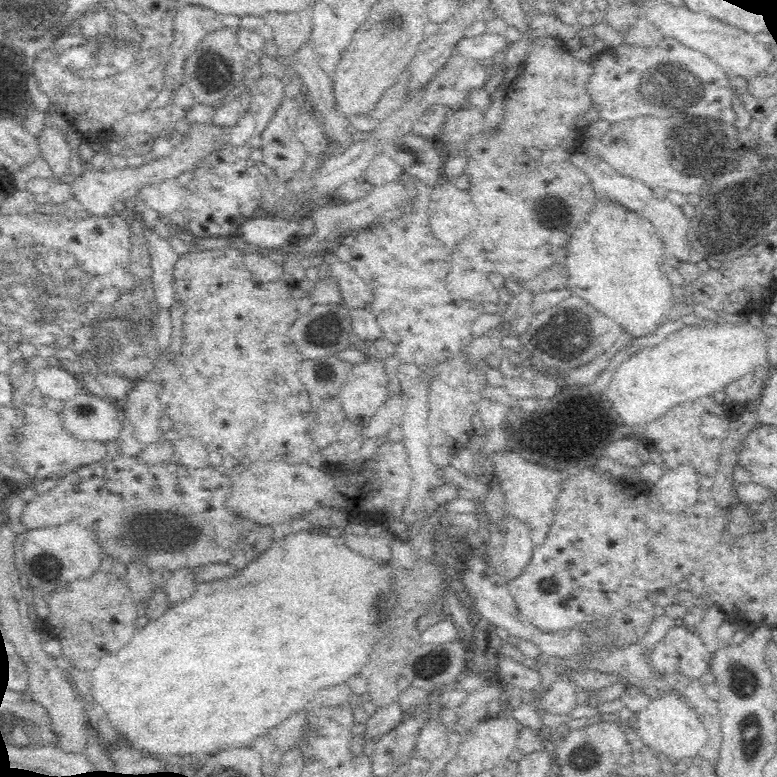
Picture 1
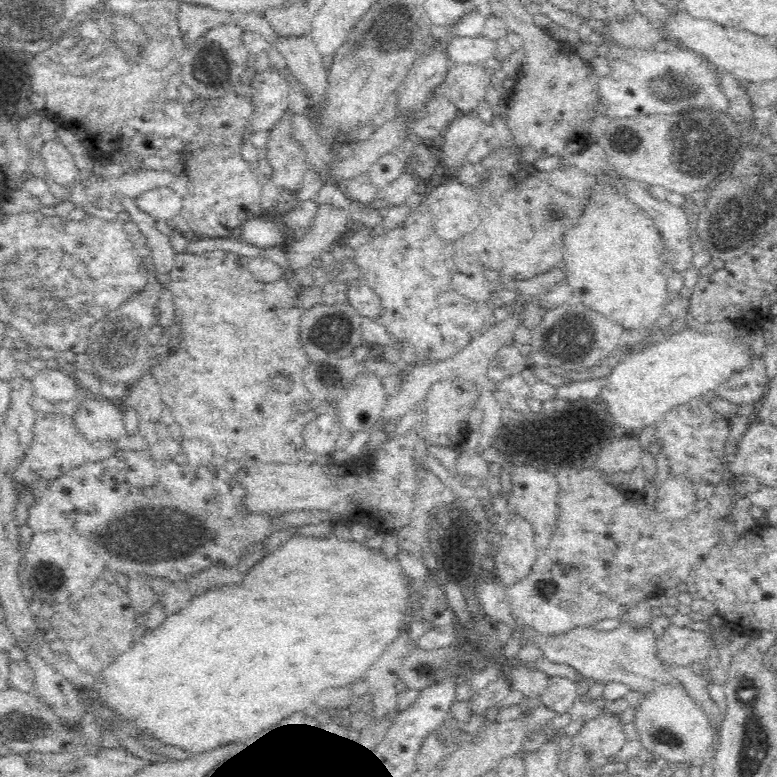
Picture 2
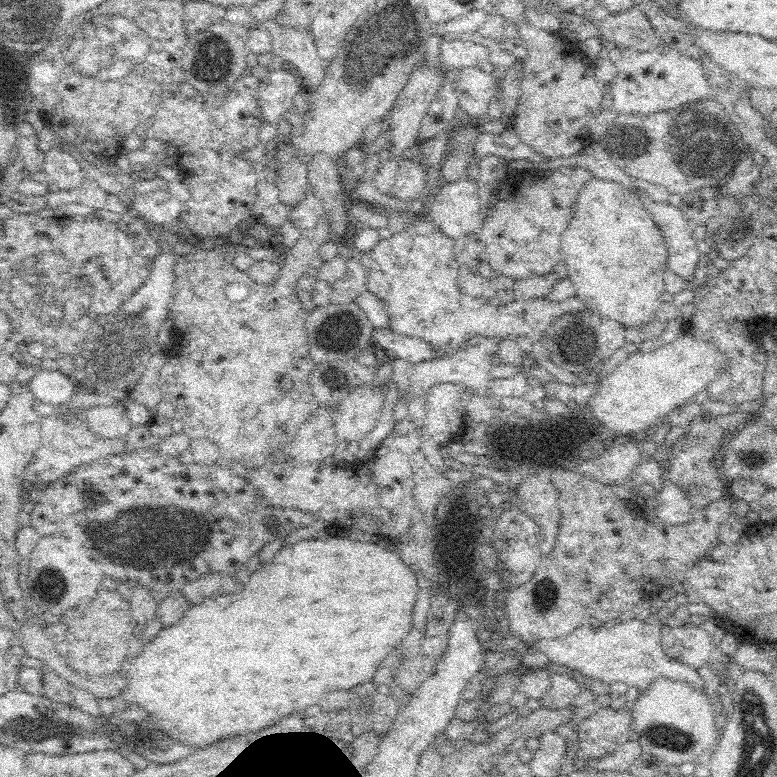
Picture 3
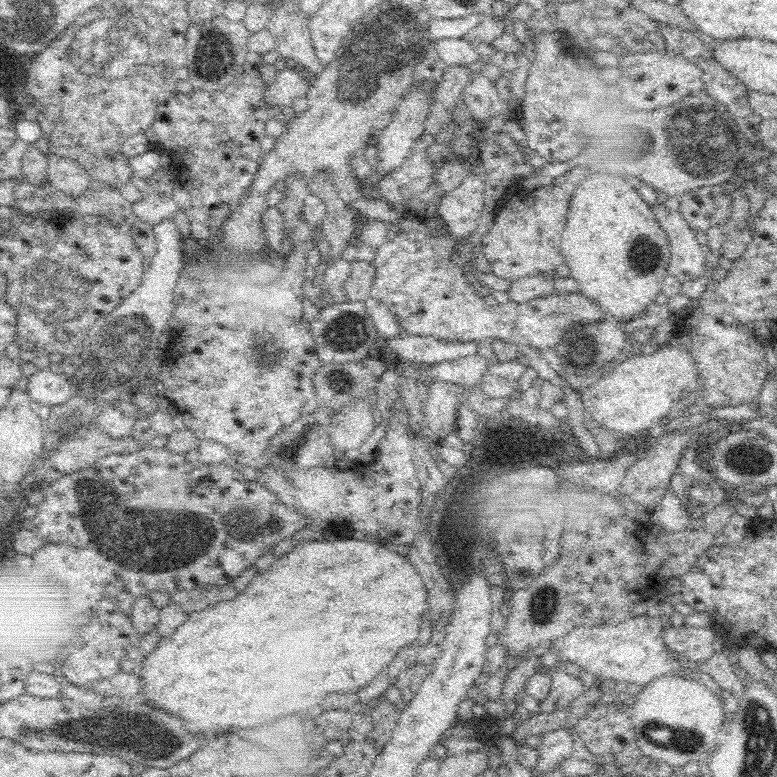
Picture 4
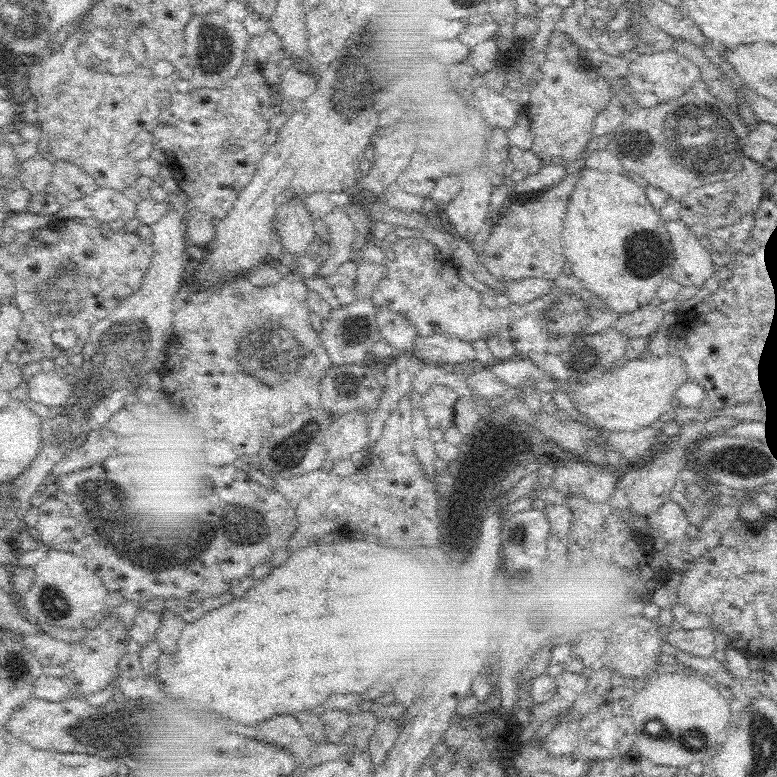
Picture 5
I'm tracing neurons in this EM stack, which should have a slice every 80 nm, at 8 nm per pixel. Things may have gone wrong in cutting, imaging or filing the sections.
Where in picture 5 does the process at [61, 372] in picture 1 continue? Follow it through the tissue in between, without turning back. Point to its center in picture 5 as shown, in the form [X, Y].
[48, 388]

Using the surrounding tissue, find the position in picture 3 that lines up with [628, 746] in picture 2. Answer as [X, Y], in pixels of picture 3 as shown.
[628, 746]

